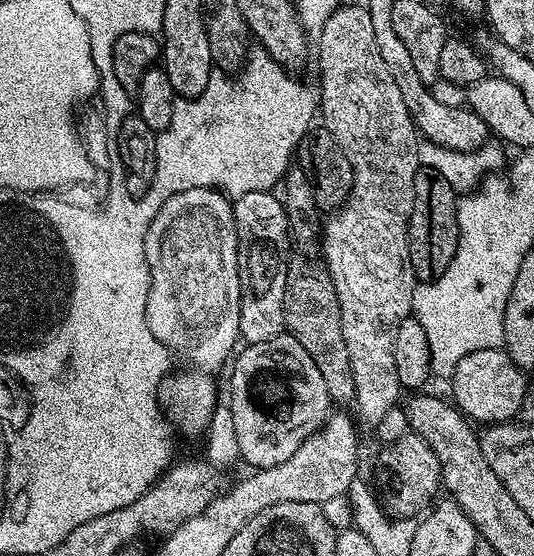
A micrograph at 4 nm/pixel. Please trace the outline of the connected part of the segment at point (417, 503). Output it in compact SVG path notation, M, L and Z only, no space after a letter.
M413 432L403 435L396 444L386 444L381 449L378 454L378 486L382 489L381 501L385 509L390 509L395 519L421 515L439 497L438 490L440 494L442 486L442 466L436 452L432 452L430 445Z

